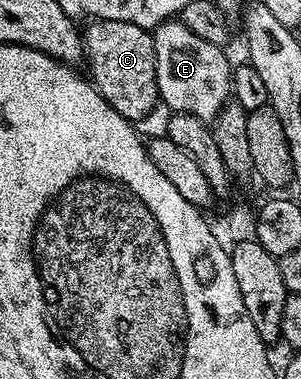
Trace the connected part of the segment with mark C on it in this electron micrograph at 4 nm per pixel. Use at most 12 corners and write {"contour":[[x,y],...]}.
{"contour":[[124,21],[82,30],[97,92],[129,122],[160,104],[152,34]]}

